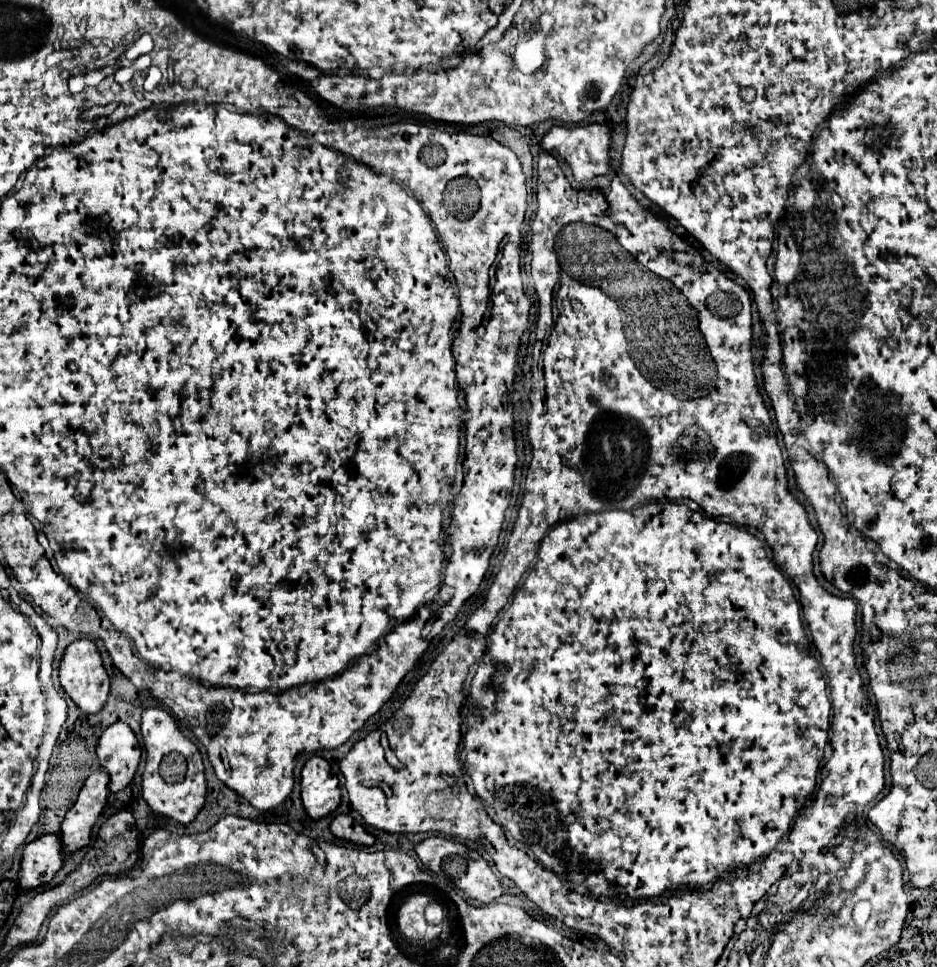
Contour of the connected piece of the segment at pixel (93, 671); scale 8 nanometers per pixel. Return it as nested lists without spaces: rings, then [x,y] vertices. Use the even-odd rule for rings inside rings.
[[[75,640],[73,644],[67,646],[61,664],[59,664],[59,682],[63,690],[73,698],[73,702],[87,714],[99,712],[109,696],[109,676],[103,668],[101,656],[97,652],[97,646],[93,640]]]

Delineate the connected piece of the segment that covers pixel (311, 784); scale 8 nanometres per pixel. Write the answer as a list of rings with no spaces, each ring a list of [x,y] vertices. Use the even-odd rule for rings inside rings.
[[[313,756],[305,764],[301,772],[301,800],[305,812],[313,820],[329,816],[333,810],[337,810],[341,802],[339,780],[325,758]]]

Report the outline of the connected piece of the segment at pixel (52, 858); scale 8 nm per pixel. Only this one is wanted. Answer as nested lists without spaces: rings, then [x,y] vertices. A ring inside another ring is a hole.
[[[43,834],[29,842],[23,850],[19,882],[21,888],[35,888],[47,884],[63,866],[63,844],[57,834]]]

